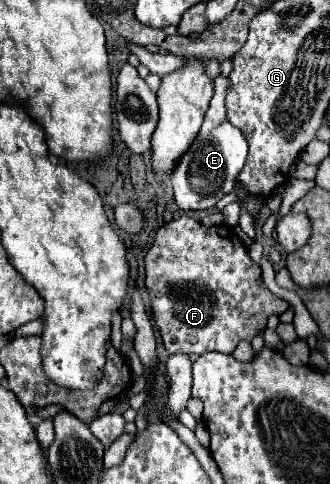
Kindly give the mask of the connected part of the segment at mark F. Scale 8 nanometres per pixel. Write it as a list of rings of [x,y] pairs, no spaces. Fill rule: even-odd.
[[[188,215],[164,223],[156,231],[144,263],[152,299],[150,311],[170,353],[218,351],[232,355],[238,341],[252,341],[254,335],[262,333],[272,313],[282,315],[288,309],[286,301],[258,287],[260,269],[228,225],[204,227]]]

